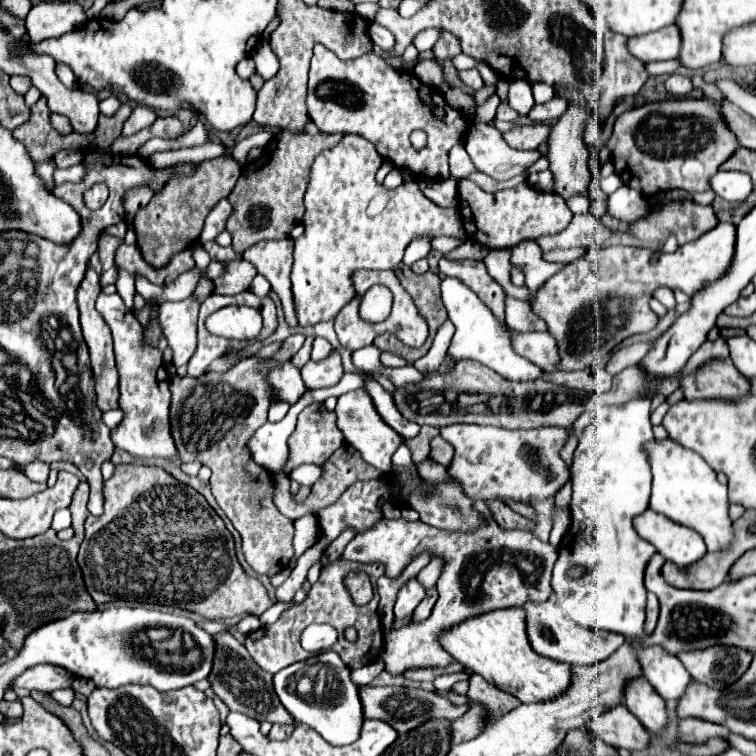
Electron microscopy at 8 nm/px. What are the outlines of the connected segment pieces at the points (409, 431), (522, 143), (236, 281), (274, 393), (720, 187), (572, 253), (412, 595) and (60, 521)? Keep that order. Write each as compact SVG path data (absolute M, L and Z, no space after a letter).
M366 379L366 381L364 381L364 389L366 389L368 395L372 397L372 403L374 403L378 415L380 415L396 433L400 433L404 439L412 439L412 437L418 435L420 427L418 427L416 423L410 423L408 419L404 419L404 417L398 413L396 405L394 405L394 401L392 401L392 395L390 395L388 391L384 391L382 385L378 385L374 379Z
M524 125L524 127L514 127L506 133L502 133L504 141L512 149L536 149L542 141L546 141L550 135L550 125Z
M224 261L224 273L216 277L212 293L236 295L250 289L252 279L256 277L256 267L248 261Z
M282 361L276 367L272 367L266 377L266 383L270 387L270 403L286 401L294 405L308 389L302 381L300 369L296 369L292 361Z
M718 171L710 185L712 191L726 201L744 201L752 193L752 179L740 171Z
M570 248L570 249L554 249L550 253L544 253L544 259L546 261L552 261L552 263L572 263L572 261L581 257L584 254L582 248Z
M412 577L410 581L406 581L406 583L400 587L398 599L396 599L396 605L394 605L394 615L396 615L396 619L408 617L408 615L416 609L418 601L422 601L424 593L426 593L426 591L424 591L424 587L418 583L416 577Z
M60 509L54 513L54 521L52 521L52 529L60 531L60 529L68 529L72 523L72 515L68 509Z

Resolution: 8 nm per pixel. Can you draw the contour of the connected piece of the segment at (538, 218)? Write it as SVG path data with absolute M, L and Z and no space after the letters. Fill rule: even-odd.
M460 179L458 181L460 195L460 213L464 217L464 227L468 239L482 243L490 249L506 249L514 247L526 239L541 237L561 232L572 219L572 211L556 193L544 193L530 183L520 183L518 187L486 193L476 183ZM544 231L544 233L538 233Z

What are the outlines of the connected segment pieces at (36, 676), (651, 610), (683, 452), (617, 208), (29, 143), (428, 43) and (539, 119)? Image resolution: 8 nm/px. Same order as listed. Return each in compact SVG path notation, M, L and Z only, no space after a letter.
M34 665L26 673L22 673L14 687L26 687L26 689L38 689L42 693L52 693L62 687L72 687L74 675L66 669L60 669L56 665Z
M648 593L648 605L646 605L646 623L644 623L644 631L650 635L656 627L658 621L658 599L654 593Z
M652 439L644 445L652 469L652 495L650 509L666 515L668 519L698 531L708 551L722 551L732 539L732 521L728 517L728 491L720 485L716 473L708 463L692 449L684 449L680 443L668 439Z
M622 185L606 199L606 213L618 221L632 223L640 221L640 217L646 217L650 213L650 205L642 193Z
M44 95L32 105L30 121L26 121L18 129L14 129L12 137L16 137L16 141L24 143L24 147L28 149L28 155L32 157L34 163L52 159L60 149L76 147L85 151L97 148L93 133L84 135L72 132L65 136L60 135L50 125L50 109L44 101Z
M426 29L426 31L418 33L412 43L418 51L430 51L434 47L434 43L438 41L438 37L440 37L440 29Z
M552 97L552 101L544 103L544 105L534 105L530 111L530 119L534 123L552 123L556 119L560 119L564 115L564 109L568 107L568 103L560 97Z

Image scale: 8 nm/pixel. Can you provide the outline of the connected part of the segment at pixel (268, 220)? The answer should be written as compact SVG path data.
M280 131L264 147L260 161L246 163L242 167L242 175L228 197L232 215L226 219L226 231L232 235L232 249L236 253L244 253L262 239L286 239L290 235L292 227L300 223L304 215L302 197L314 157L338 143L343 136L343 133L310 135Z

